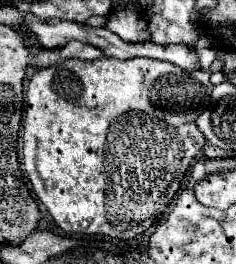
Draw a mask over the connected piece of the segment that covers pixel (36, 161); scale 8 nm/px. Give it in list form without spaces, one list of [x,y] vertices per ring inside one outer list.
[[[100,58],[96,62],[82,62],[82,60],[60,60],[48,68],[38,70],[26,92],[26,110],[24,110],[23,123],[23,147],[22,147],[22,169],[32,185],[36,196],[42,200],[42,204],[48,208],[54,222],[66,232],[74,236],[108,236],[118,240],[130,240],[150,226],[158,224],[160,214],[168,214],[172,210],[174,196],[180,190],[180,184],[194,162],[194,158],[200,156],[202,146],[206,144],[204,136],[196,128],[194,120],[196,116],[208,106],[210,102],[210,76],[202,70],[198,72],[186,72],[182,68],[176,68],[174,64],[160,62],[160,60],[148,60],[148,58],[130,58],[130,60],[116,60],[116,58]]]

